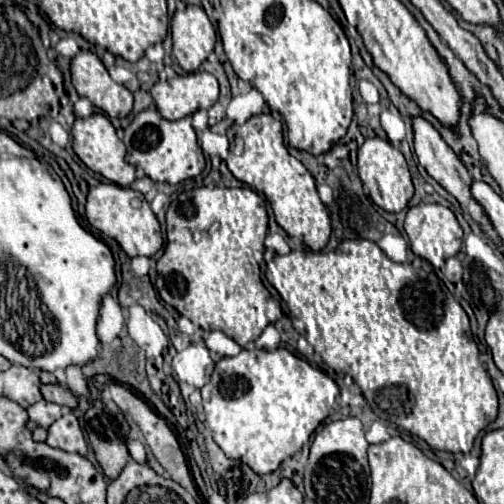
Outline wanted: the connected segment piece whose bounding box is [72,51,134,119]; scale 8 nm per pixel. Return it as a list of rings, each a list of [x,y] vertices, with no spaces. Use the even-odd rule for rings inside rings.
[[[80,51],[72,59],[72,83],[80,97],[86,97],[108,117],[124,119],[132,111],[132,93],[124,85],[112,81],[106,67],[92,51]]]

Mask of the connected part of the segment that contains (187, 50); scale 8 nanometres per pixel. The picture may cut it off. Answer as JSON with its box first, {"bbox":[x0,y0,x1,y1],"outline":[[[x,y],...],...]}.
{"bbox":[172,5,216,73],"outline":[[[188,5],[172,17],[172,41],[172,53],[184,71],[192,73],[206,61],[214,51],[216,31],[202,7]]]}

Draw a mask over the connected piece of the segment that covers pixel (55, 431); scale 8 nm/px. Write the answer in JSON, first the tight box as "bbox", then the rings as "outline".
{"bbox":[46,411,88,455],"outline":[[[66,411],[58,421],[54,421],[48,427],[46,443],[52,445],[54,449],[62,449],[66,453],[86,455],[86,451],[88,451],[88,445],[86,445],[86,439],[82,435],[82,429],[78,425],[78,419],[70,411]]]}

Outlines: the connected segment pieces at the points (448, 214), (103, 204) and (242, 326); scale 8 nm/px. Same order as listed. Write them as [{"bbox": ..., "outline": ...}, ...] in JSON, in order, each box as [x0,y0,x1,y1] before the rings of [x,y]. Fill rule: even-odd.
[{"bbox":[404,203,462,269],"outline":[[[420,203],[420,205],[412,207],[406,215],[404,231],[408,233],[412,253],[426,259],[428,263],[432,263],[434,269],[440,269],[444,265],[444,261],[448,257],[454,257],[462,247],[462,227],[458,225],[454,213],[448,207],[442,207],[438,203],[434,203],[434,205]]]},{"bbox":[86,183,162,257],"outline":[[[100,183],[88,191],[88,203],[86,203],[86,217],[90,225],[104,235],[118,241],[118,245],[124,249],[128,257],[152,257],[156,251],[162,249],[162,231],[156,215],[152,213],[148,201],[134,189],[120,187],[114,183]],[[132,199],[140,199],[140,207],[132,207]]]},{"bbox":[156,187,283,347],"outline":[[[196,187],[172,199],[166,211],[166,247],[158,259],[156,291],[180,315],[188,317],[204,331],[224,331],[240,347],[256,341],[266,325],[278,321],[283,314],[261,279],[260,264],[265,251],[264,240],[268,231],[266,199],[248,187]]]}]

